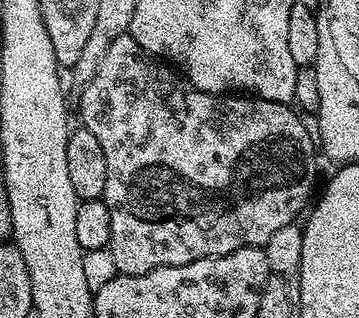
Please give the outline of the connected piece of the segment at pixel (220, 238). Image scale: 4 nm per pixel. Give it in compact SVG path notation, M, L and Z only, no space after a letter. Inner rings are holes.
M130 34L119 37L112 43L103 61L99 61L95 77L91 77L87 86L80 88L79 94L80 126L86 127L99 140L103 158L107 160L107 185L103 196L107 209L111 209L111 241L107 249L115 257L115 265L122 275L142 275L157 267L178 267L215 255L226 255L240 247L262 246L277 230L283 229L283 225L294 222L298 218L296 215L301 210L304 212L310 202L309 194L312 193L313 182L317 179L319 151L310 128L309 131L305 128L304 121L300 119L302 116L288 103L246 97L241 93L212 95L195 89L189 84L188 79L178 74L172 66L158 61L152 55L146 55L144 49L135 41L135 37Z

